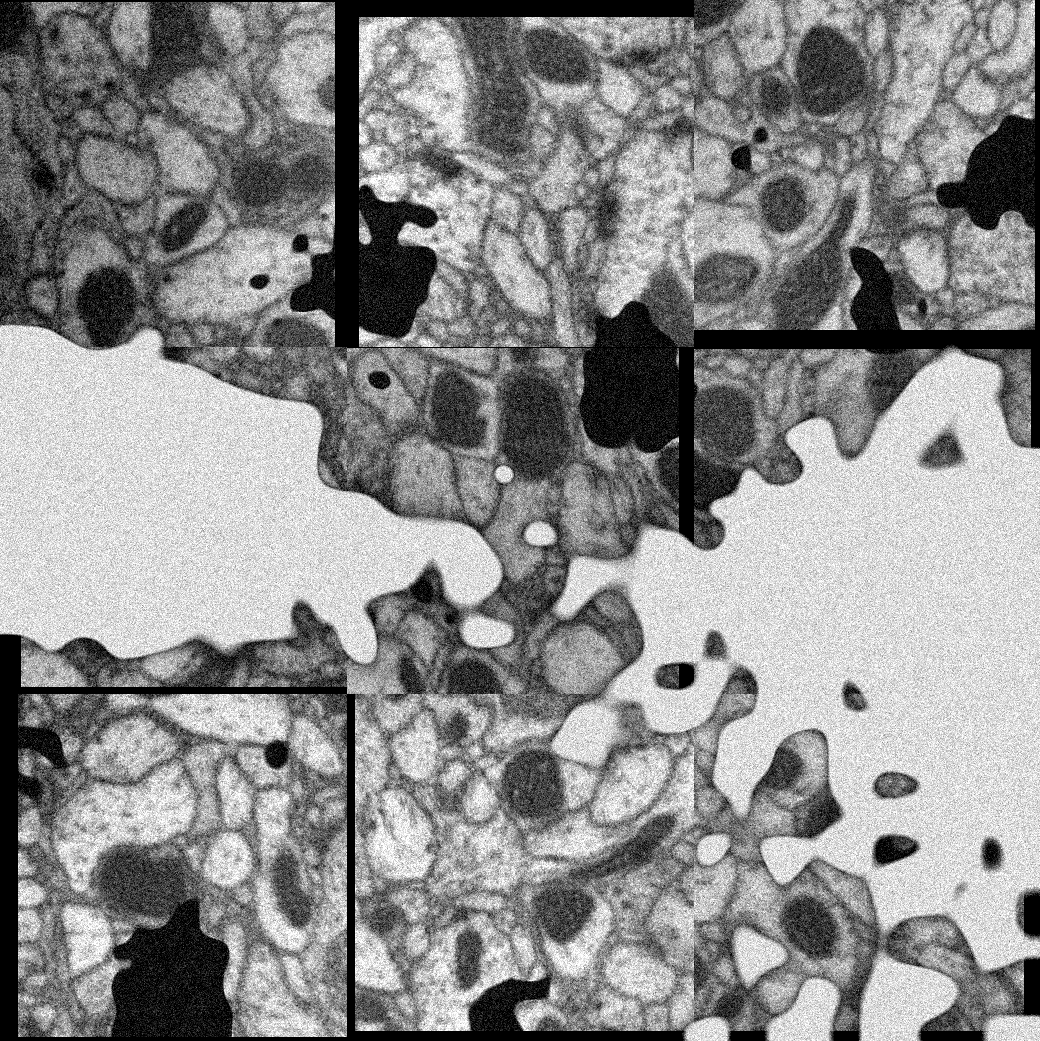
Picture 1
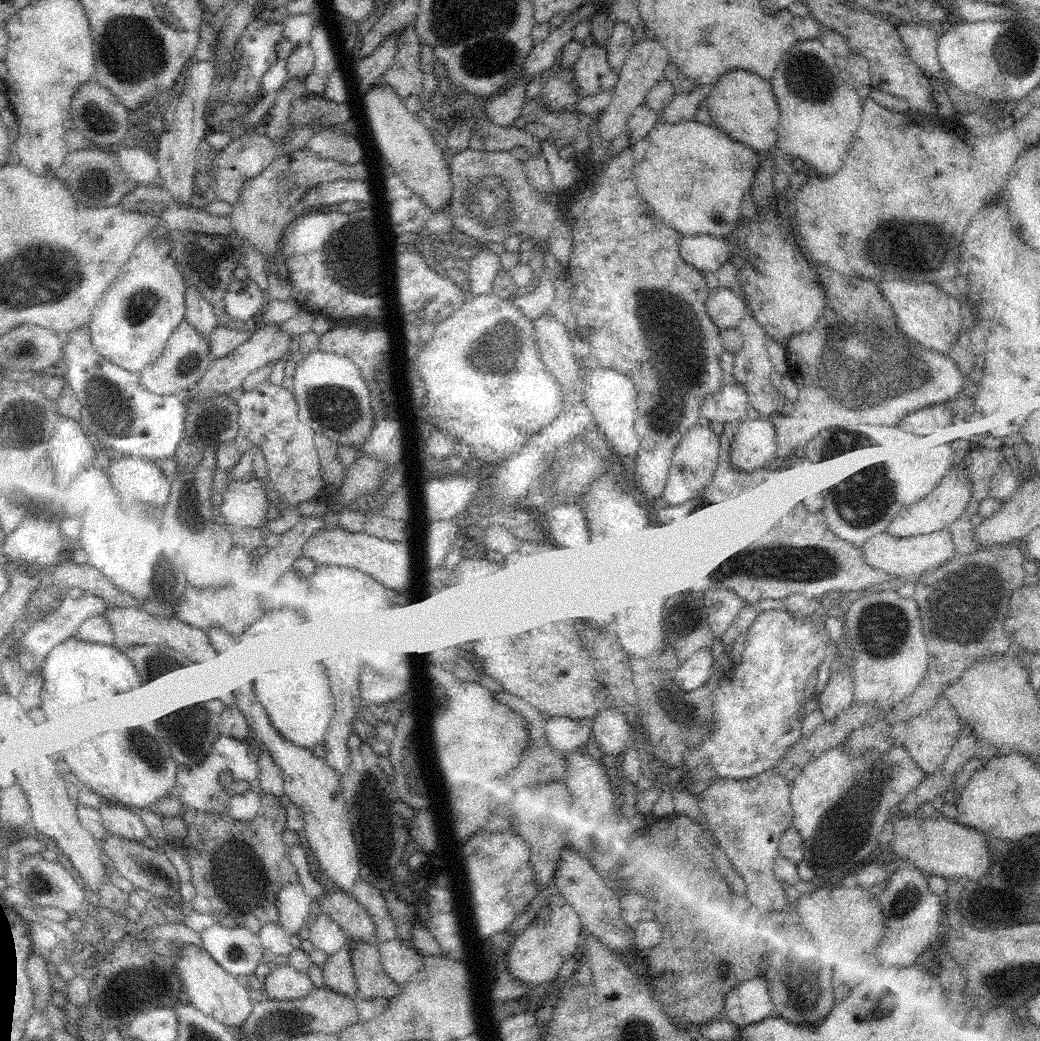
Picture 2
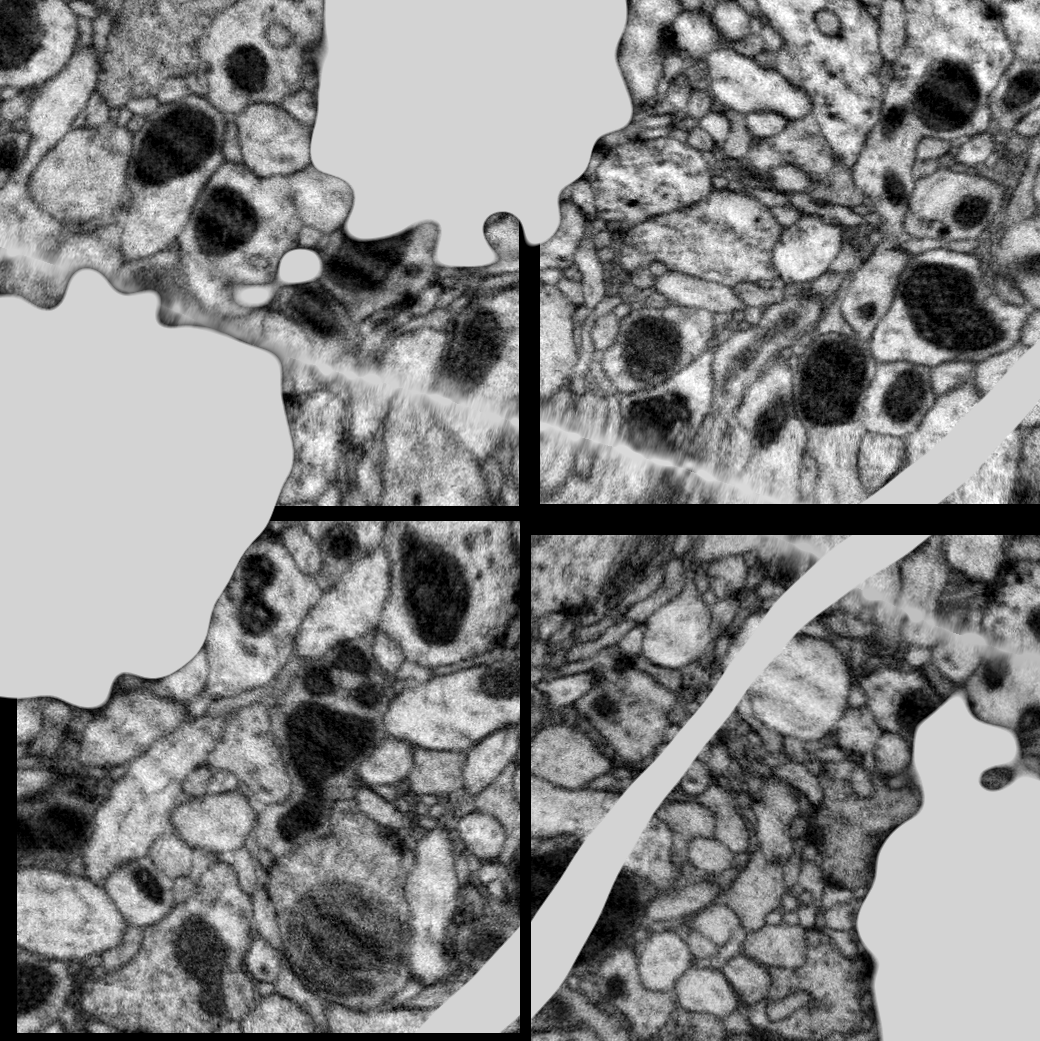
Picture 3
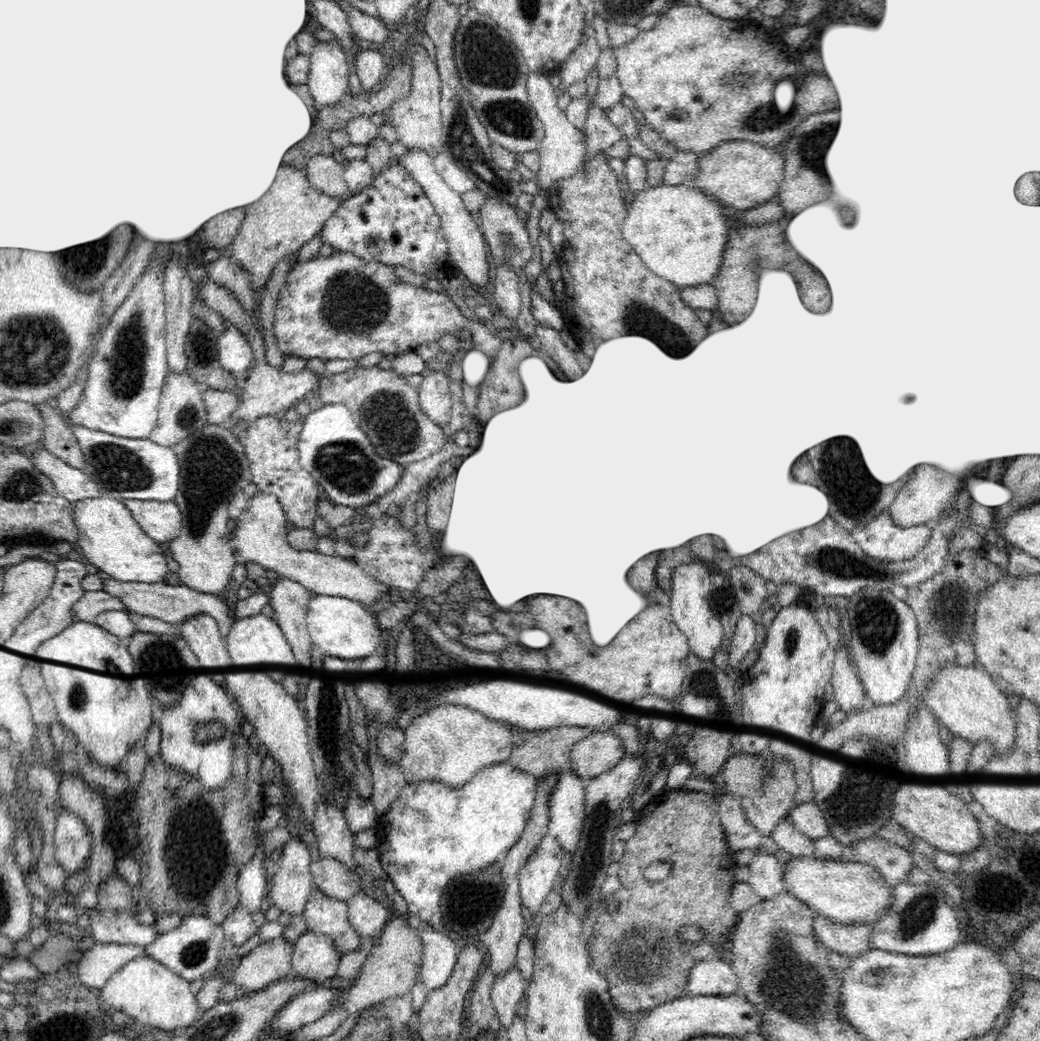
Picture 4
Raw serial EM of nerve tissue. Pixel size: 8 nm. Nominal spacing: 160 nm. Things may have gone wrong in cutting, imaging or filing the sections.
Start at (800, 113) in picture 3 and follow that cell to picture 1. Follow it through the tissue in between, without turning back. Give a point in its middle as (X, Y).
(1011, 63)

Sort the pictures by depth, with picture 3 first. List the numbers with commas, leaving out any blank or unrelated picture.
3, 1, 4, 2

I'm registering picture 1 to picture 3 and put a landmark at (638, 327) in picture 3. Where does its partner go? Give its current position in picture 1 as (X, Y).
(746, 387)

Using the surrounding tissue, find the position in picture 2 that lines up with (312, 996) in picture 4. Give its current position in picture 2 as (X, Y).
(345, 1021)

